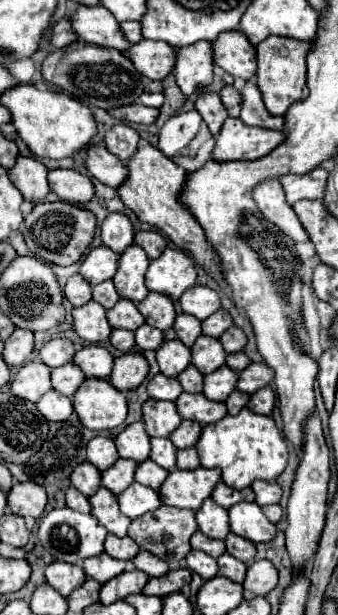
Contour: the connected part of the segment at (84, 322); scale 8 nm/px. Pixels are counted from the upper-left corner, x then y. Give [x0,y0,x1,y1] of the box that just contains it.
[73,301,111,343]

